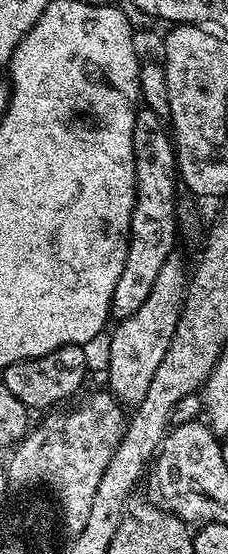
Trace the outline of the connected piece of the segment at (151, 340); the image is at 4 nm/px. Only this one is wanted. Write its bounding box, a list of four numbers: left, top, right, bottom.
[107,304,180,406]

